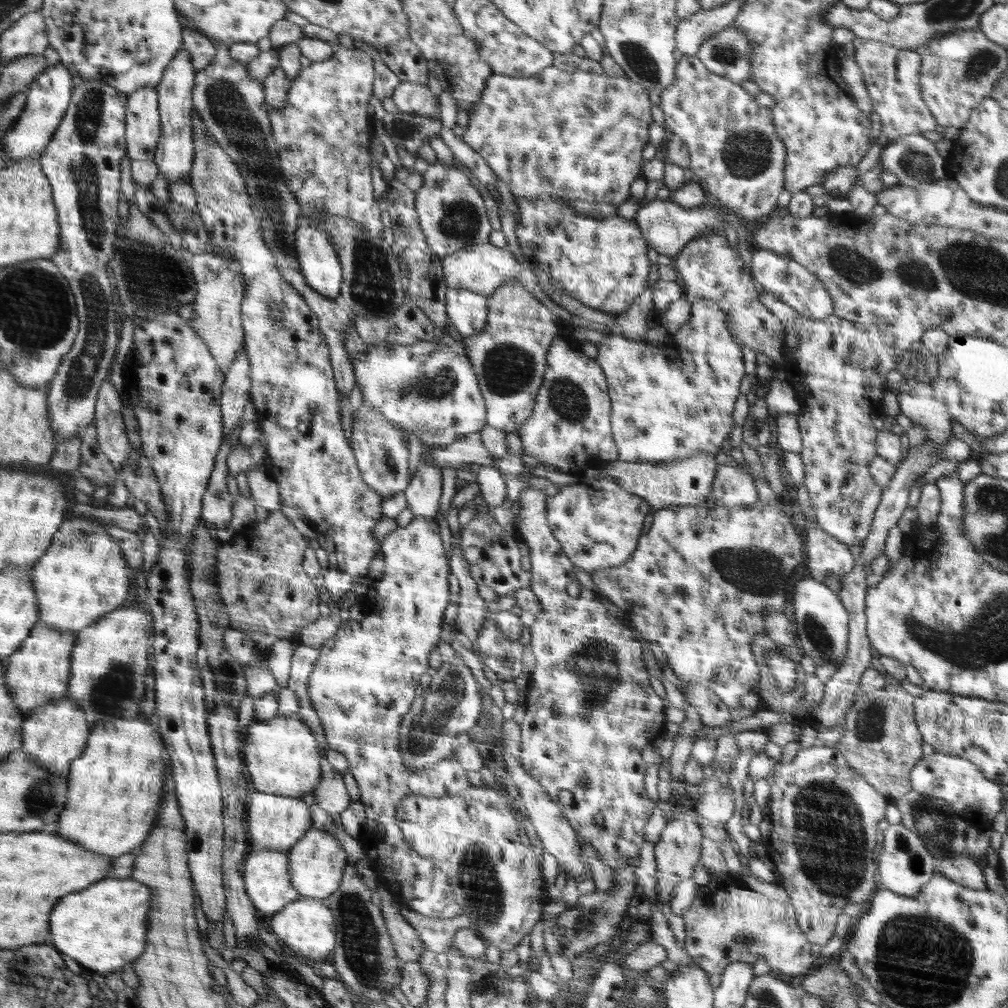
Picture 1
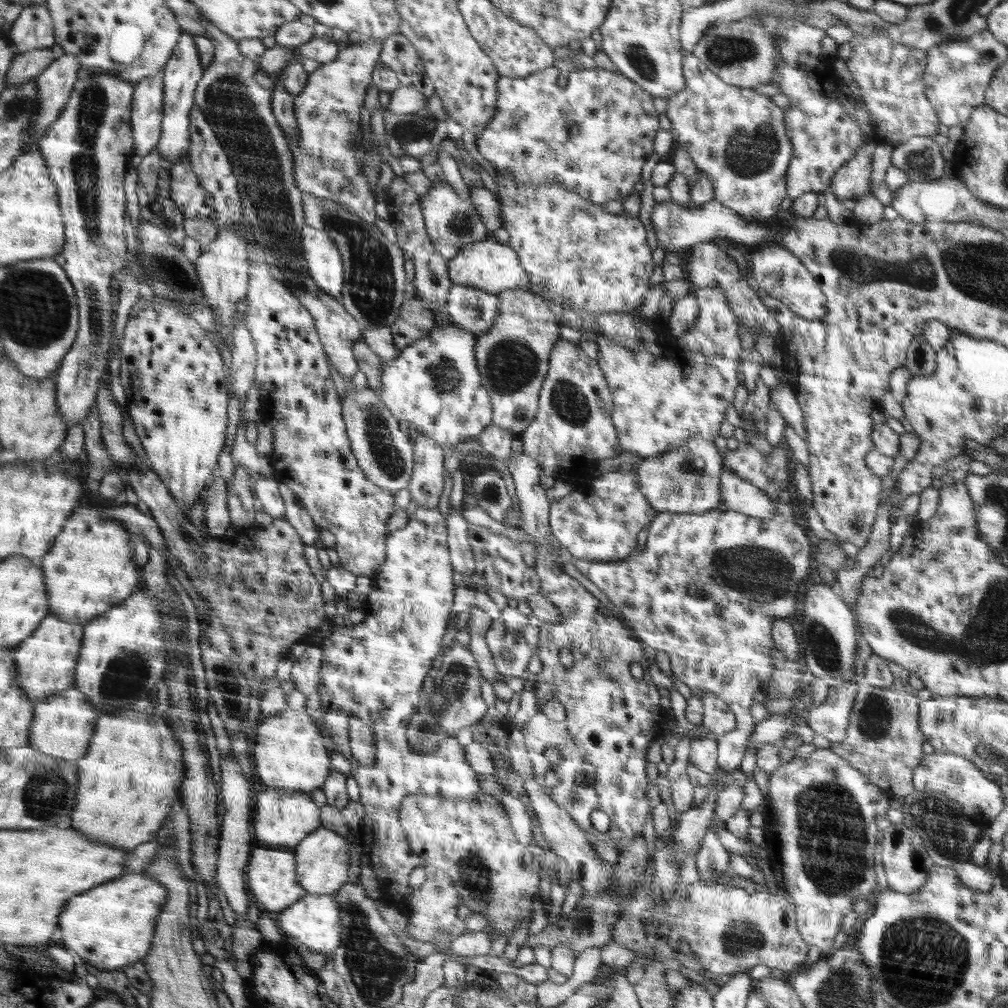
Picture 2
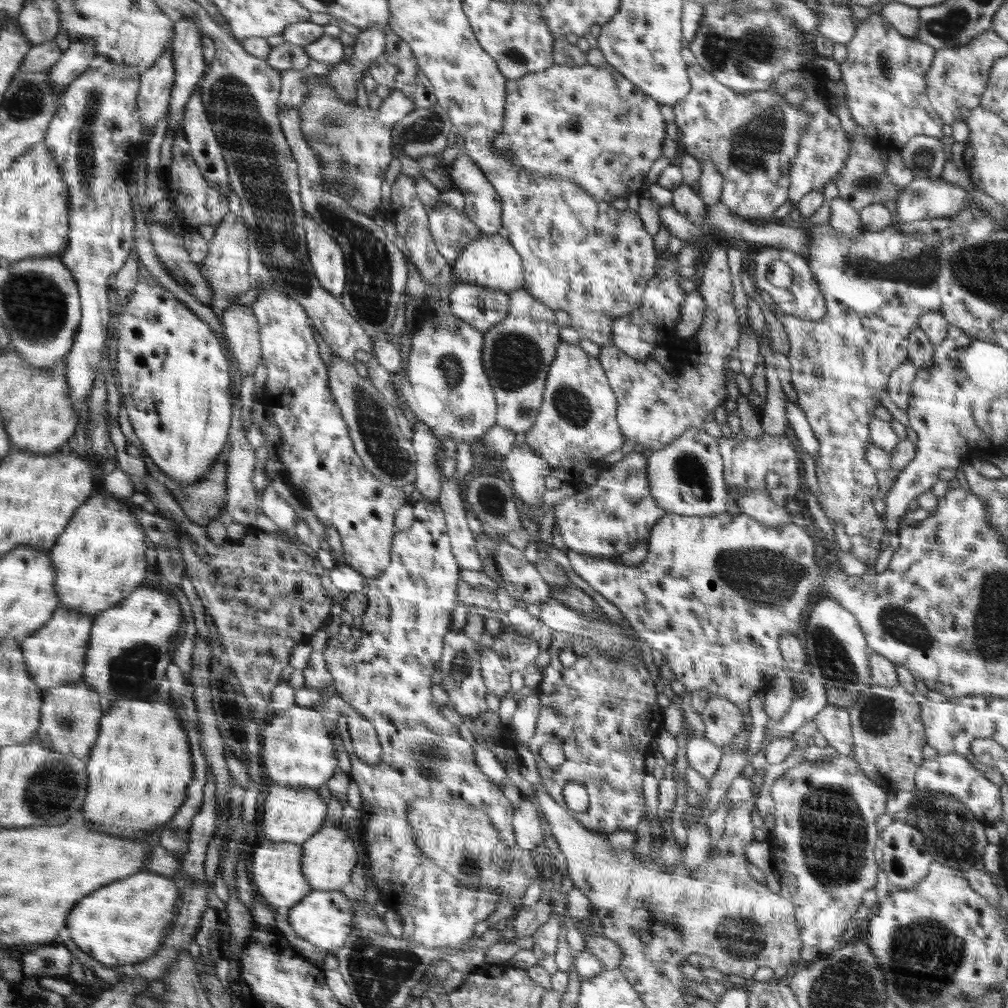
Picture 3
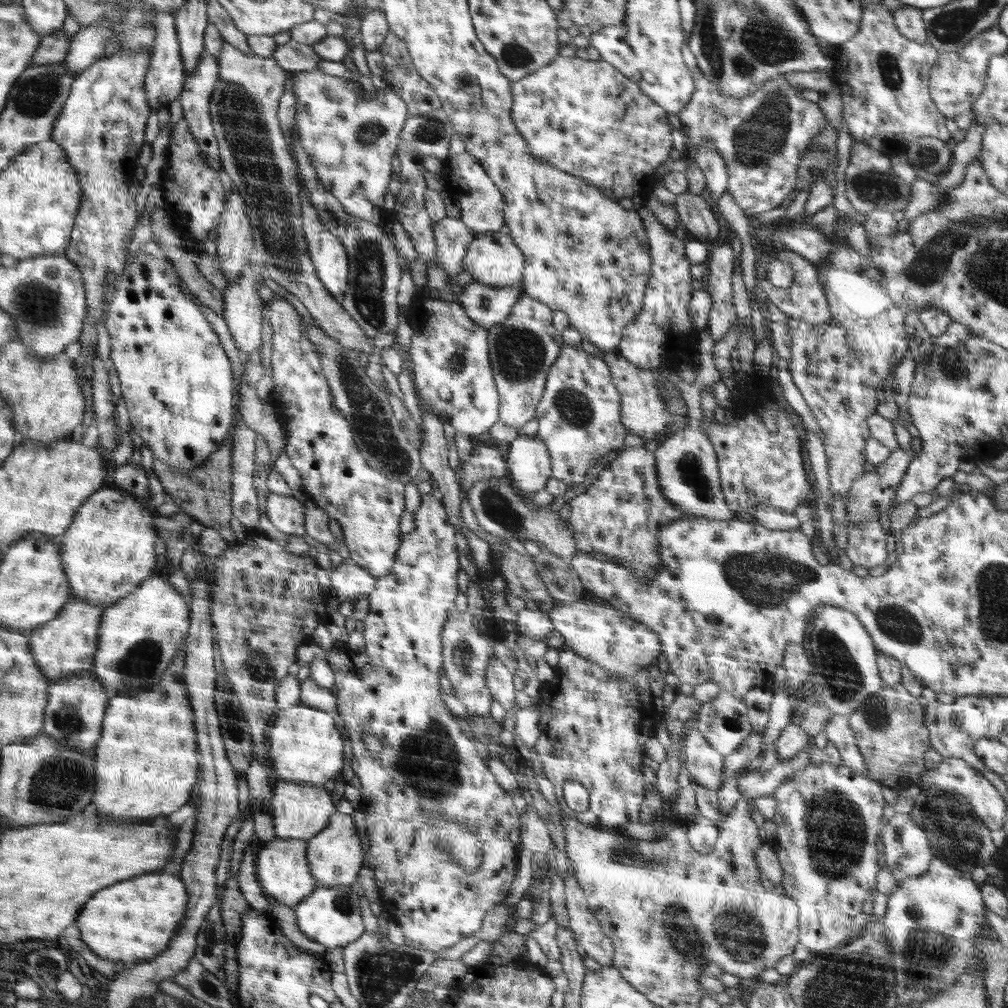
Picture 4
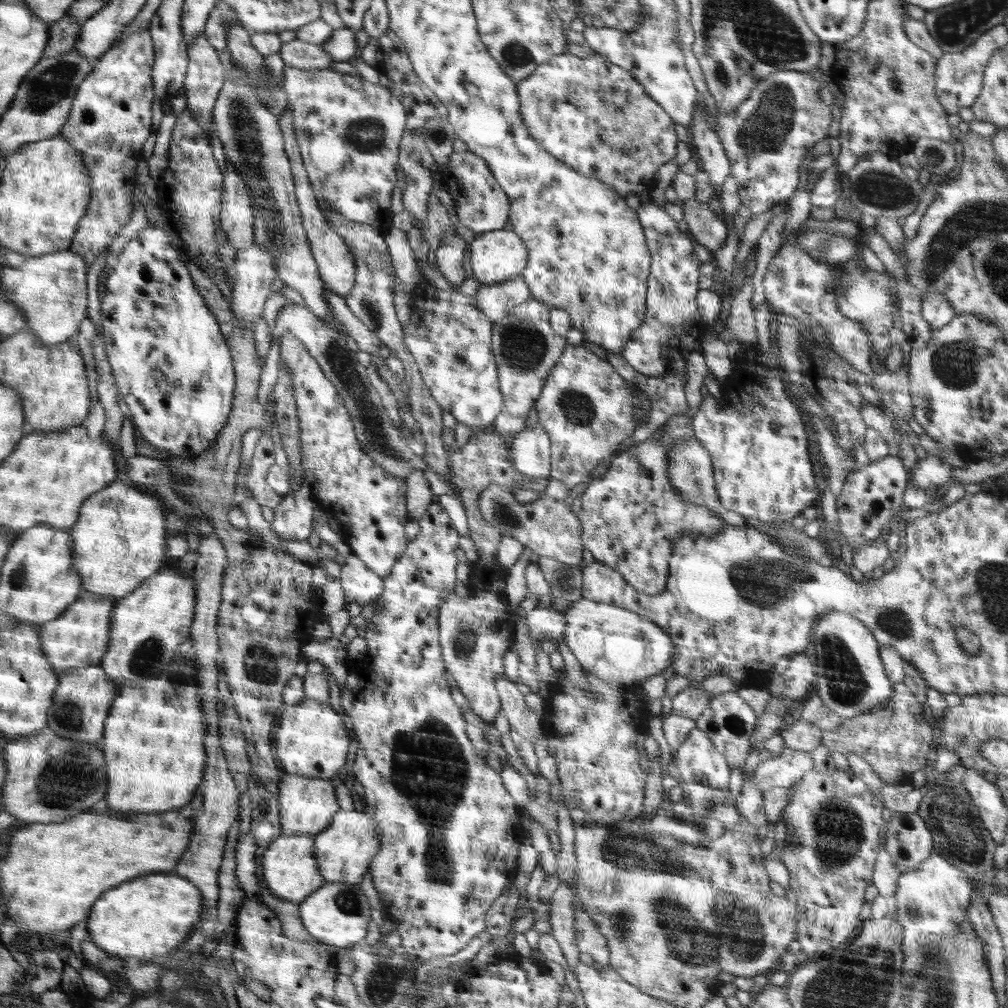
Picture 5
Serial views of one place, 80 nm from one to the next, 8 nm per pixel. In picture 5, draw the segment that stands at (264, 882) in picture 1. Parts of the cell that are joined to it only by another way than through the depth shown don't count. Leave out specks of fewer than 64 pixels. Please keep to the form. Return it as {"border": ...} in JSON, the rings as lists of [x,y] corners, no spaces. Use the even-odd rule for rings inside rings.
{"border":[[[281,834],[259,855],[266,886],[276,897],[300,904],[326,883],[314,856],[314,841],[310,834]]]}

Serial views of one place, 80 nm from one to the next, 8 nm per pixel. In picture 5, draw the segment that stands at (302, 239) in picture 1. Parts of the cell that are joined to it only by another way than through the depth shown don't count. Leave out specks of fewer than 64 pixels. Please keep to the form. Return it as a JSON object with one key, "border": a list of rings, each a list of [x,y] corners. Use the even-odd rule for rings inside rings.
{"border":[[[290,106],[281,114],[279,122],[281,130],[284,132],[285,154],[289,156],[289,162],[292,164],[297,203],[300,204],[301,210],[301,223],[304,224],[308,241],[312,246],[313,258],[317,261],[317,271],[320,272],[321,281],[324,281],[324,287],[328,287],[328,290],[335,292],[338,296],[346,296],[354,288],[354,274],[356,274],[355,256],[352,256],[350,248],[348,248],[342,236],[331,229],[325,220],[325,216],[321,213],[317,199],[314,198],[314,191],[304,169],[296,136],[294,136],[292,109]]]}

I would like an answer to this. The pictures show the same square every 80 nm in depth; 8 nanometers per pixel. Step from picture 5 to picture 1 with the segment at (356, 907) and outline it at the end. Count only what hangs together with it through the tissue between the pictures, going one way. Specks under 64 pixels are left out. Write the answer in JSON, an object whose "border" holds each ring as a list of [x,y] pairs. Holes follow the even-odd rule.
{"border":[[[301,897],[293,904],[287,905],[280,913],[269,916],[268,919],[268,931],[305,961],[324,959],[324,956],[330,954],[338,945],[336,917],[325,900]]]}

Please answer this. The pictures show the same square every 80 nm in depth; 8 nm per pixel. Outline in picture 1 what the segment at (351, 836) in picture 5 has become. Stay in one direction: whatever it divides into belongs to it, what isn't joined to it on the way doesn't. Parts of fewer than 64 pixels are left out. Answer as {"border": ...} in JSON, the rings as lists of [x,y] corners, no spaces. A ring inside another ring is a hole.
{"border":[[[310,828],[297,844],[289,849],[287,854],[294,858],[294,886],[298,886],[297,891],[301,897],[325,900],[340,888],[346,870],[346,852],[340,845],[338,839],[329,831]]]}

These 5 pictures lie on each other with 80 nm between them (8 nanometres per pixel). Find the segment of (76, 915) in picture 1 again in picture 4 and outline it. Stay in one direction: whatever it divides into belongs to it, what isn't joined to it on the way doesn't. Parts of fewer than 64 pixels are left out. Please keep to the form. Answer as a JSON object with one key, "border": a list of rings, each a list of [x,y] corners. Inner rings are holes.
{"border":[[[169,869],[162,874],[146,873],[138,878],[129,878],[126,882],[118,882],[118,886],[110,886],[102,890],[102,894],[94,894],[90,902],[86,902],[86,910],[82,914],[77,914],[75,925],[78,927],[80,940],[90,946],[100,958],[104,960],[124,960],[129,965],[144,960],[150,960],[154,956],[160,956],[162,950],[166,950],[168,942],[172,936],[176,936],[180,929],[181,922],[185,920],[188,913],[190,894],[188,887]]]}

